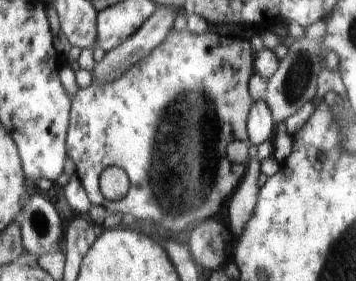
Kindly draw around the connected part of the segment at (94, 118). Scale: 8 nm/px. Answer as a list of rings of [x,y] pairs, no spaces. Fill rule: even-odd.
[[[213,27],[204,35],[194,35],[190,33],[188,28],[177,30],[172,28],[166,39],[154,49],[150,51],[140,63],[130,67],[128,71],[124,71],[118,79],[111,79],[106,85],[91,85],[85,89],[79,89],[73,95],[73,109],[69,125],[69,133],[67,139],[68,156],[76,166],[76,175],[91,205],[102,205],[109,214],[122,213],[126,219],[131,221],[154,221],[156,225],[168,229],[168,231],[183,231],[186,227],[190,227],[190,223],[198,223],[209,218],[214,218],[214,215],[222,209],[222,201],[226,197],[230,197],[230,193],[234,193],[234,189],[238,187],[238,183],[242,181],[242,175],[246,171],[246,164],[232,163],[226,157],[226,148],[228,143],[232,141],[246,141],[246,117],[249,117],[252,109],[252,97],[249,92],[249,81],[252,79],[256,71],[255,65],[256,54],[250,46],[248,38],[236,37],[233,34],[220,35]],[[116,166],[124,169],[124,173],[128,175],[130,187],[126,197],[110,201],[102,195],[98,179],[102,175],[102,171],[106,167]]]

